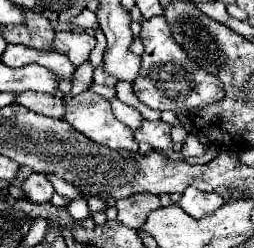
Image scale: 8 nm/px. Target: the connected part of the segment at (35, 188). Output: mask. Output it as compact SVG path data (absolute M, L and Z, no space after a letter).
M30 175L24 183L22 183L22 191L26 195L26 199L34 201L34 203L46 203L50 201L50 197L54 195L54 187L52 183L46 179L46 175Z

